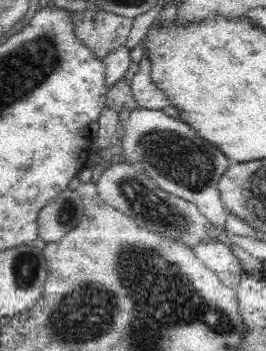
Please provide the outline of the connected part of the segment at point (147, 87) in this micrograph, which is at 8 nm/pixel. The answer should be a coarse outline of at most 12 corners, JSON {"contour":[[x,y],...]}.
{"contour":[[142,58],[131,78],[140,108],[162,110],[167,96],[151,80],[151,61]]}

